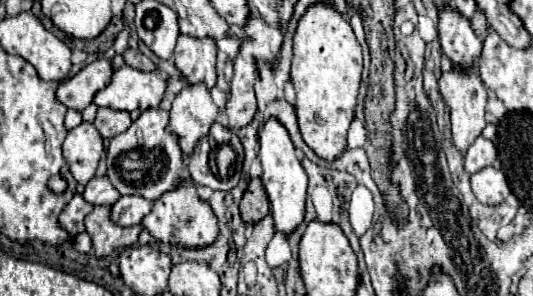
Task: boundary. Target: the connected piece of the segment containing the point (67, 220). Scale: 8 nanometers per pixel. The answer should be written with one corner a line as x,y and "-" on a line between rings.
74,194
74,198
64,206
64,210
58,216
58,224
68,232
70,238
84,232
84,218
92,212
92,204
88,204
80,194

